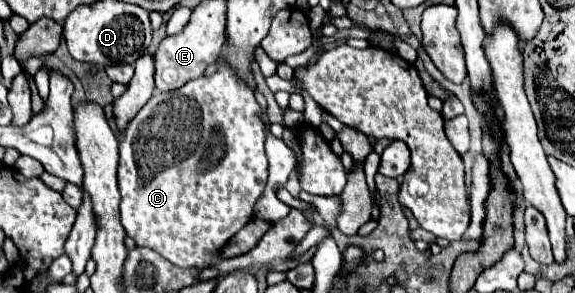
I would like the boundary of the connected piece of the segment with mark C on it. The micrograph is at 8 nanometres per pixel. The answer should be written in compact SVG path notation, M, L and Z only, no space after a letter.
M220 58L218 72L212 76L200 76L200 78L186 82L184 86L174 92L154 92L154 96L146 102L146 106L128 122L124 140L120 142L120 166L118 166L118 186L122 194L120 202L120 214L122 214L122 226L126 230L126 236L130 236L136 246L152 248L154 252L162 254L166 260L180 268L206 268L218 258L220 248L236 234L240 232L250 220L256 200L262 196L268 180L268 160L264 154L264 122L262 122L264 110L258 106L254 92L242 82L238 82L236 74L226 66L226 62Z

